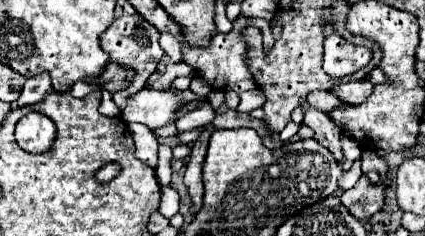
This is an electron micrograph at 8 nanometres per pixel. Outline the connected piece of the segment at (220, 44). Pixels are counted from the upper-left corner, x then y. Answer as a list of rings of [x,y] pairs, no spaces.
[[[239,16],[239,18],[233,22],[233,30],[231,30],[229,34],[217,32],[217,34],[211,38],[211,46],[207,46],[207,48],[191,48],[191,46],[181,44],[181,46],[183,46],[185,62],[187,62],[189,66],[193,66],[193,68],[209,82],[209,86],[215,88],[215,90],[233,90],[233,92],[237,92],[237,94],[247,92],[247,90],[253,90],[253,88],[255,88],[255,82],[247,82],[247,84],[235,84],[235,82],[231,84],[231,82],[229,82],[229,76],[237,76],[237,74],[233,74],[233,52],[243,54],[243,56],[247,54],[247,46],[241,44],[241,32],[243,32],[245,28],[249,28],[249,26],[255,26],[255,28],[259,28],[259,30],[263,32],[263,42],[275,42],[273,36],[271,36],[269,22],[267,22],[267,20],[261,20],[261,18],[245,20],[243,16]]]

